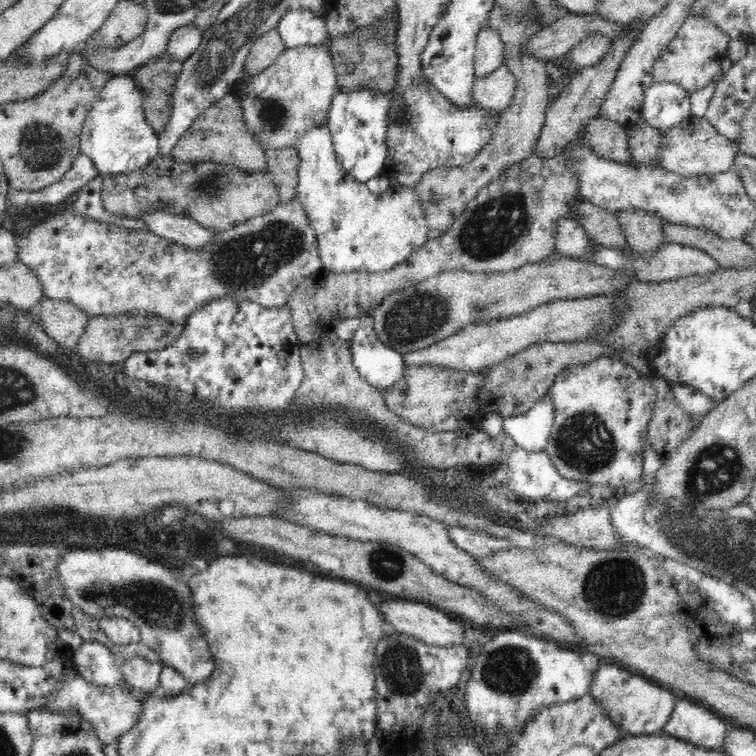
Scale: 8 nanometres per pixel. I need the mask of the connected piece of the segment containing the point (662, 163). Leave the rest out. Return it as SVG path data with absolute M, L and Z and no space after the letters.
M690 116L662 135L661 156L657 165L684 177L700 177L702 174L718 174L734 170L739 153L738 142L720 135L705 117Z

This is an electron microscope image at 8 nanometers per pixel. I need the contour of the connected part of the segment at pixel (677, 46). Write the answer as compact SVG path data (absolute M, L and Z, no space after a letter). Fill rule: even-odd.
M689 16L656 59L651 72L653 82L673 82L690 93L706 88L720 74L721 62L728 56L730 40L731 38L706 16Z

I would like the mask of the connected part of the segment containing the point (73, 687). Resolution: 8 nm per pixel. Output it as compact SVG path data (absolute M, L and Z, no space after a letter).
M79 675L73 679L69 676L62 676L62 683L59 689L54 691L42 705L39 710L52 712L77 712L77 716L81 720L87 720L92 728L96 731L96 735L100 737L100 741L108 742L118 746L120 738L130 730L139 719L141 713L142 701L133 693L131 686L94 686L83 680Z

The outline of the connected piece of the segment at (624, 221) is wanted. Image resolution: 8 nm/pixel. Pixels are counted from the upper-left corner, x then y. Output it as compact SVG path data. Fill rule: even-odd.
M622 210L617 214L619 223L621 224L623 233L625 234L627 244L632 248L632 253L640 255L642 259L648 261L653 255L657 254L657 251L661 248L664 242L667 242L664 236L664 229L662 228L663 220L656 215L652 216L643 210Z

